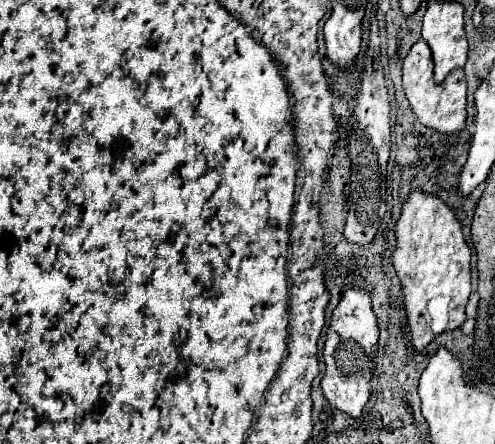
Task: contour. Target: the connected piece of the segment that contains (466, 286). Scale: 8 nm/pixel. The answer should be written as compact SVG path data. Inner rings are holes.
M423 190L409 194L395 226L397 250L393 252L393 266L403 286L407 320L419 352L435 335L465 322L465 304L471 294L471 250L461 230L453 210L435 194Z

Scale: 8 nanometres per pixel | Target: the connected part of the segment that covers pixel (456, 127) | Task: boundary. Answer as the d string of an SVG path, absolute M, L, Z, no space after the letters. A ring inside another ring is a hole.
M417 40L403 62L403 88L405 88L407 100L411 102L413 112L417 114L421 124L425 124L433 130L439 130L443 134L455 134L455 132L463 130L465 118L467 118L467 110L465 110L467 84L465 84L464 70L451 72L447 76L447 80L443 80L443 84L437 84L433 80L431 50L425 40Z

